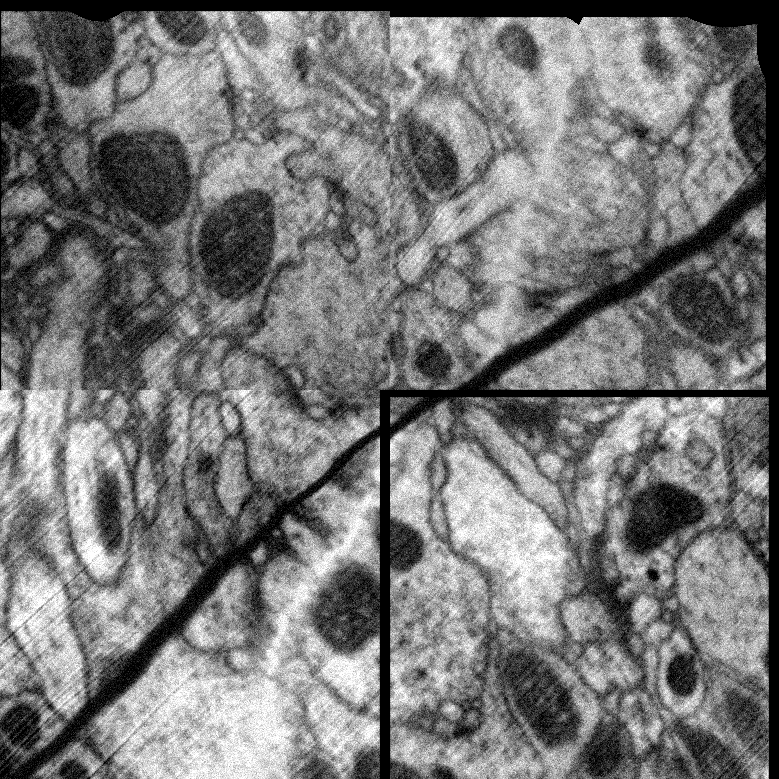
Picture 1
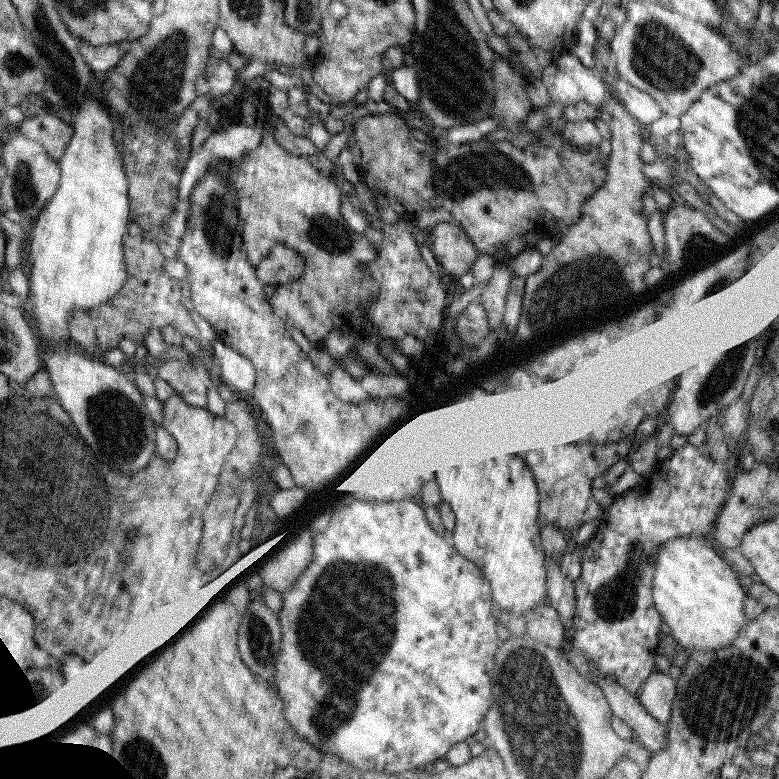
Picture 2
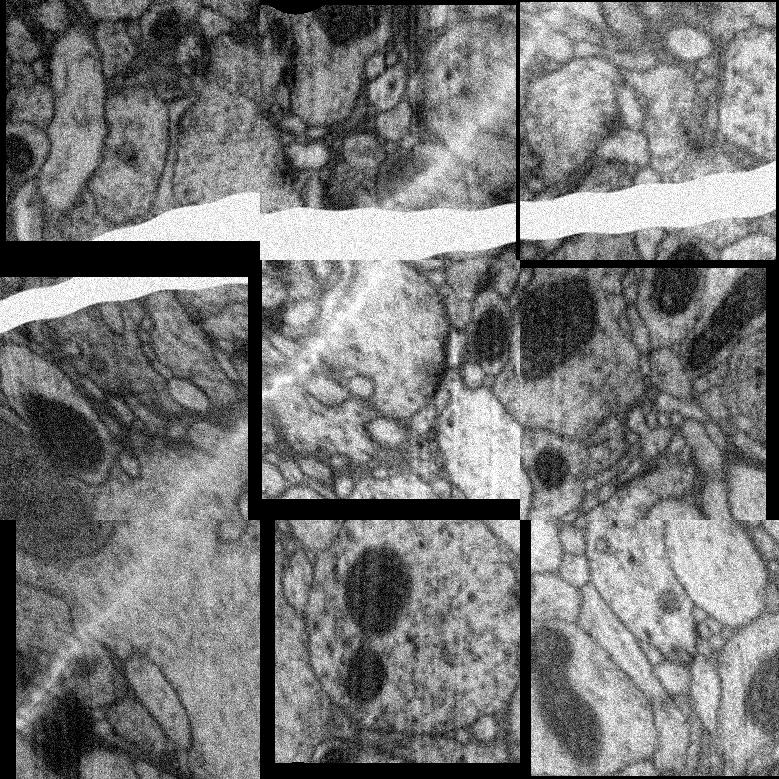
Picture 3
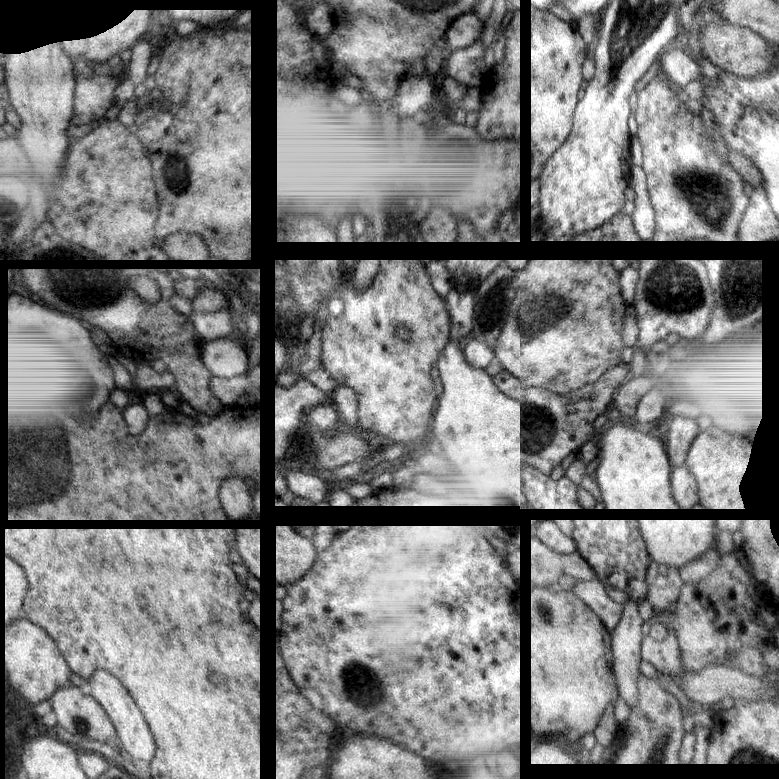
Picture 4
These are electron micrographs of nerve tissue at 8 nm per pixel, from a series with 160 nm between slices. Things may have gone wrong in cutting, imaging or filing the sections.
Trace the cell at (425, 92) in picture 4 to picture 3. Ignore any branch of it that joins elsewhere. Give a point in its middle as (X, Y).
(313, 155)

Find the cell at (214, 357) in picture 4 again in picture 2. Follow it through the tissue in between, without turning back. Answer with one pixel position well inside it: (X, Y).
(234, 370)

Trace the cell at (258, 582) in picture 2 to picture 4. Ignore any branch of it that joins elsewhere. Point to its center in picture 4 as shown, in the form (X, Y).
(235, 498)

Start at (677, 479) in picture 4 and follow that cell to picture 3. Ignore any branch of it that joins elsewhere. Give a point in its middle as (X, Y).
(715, 499)

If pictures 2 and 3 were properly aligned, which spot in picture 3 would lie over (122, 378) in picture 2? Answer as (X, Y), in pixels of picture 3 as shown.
(85, 407)

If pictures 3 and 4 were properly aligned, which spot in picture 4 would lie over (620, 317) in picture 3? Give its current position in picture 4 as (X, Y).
(615, 302)

